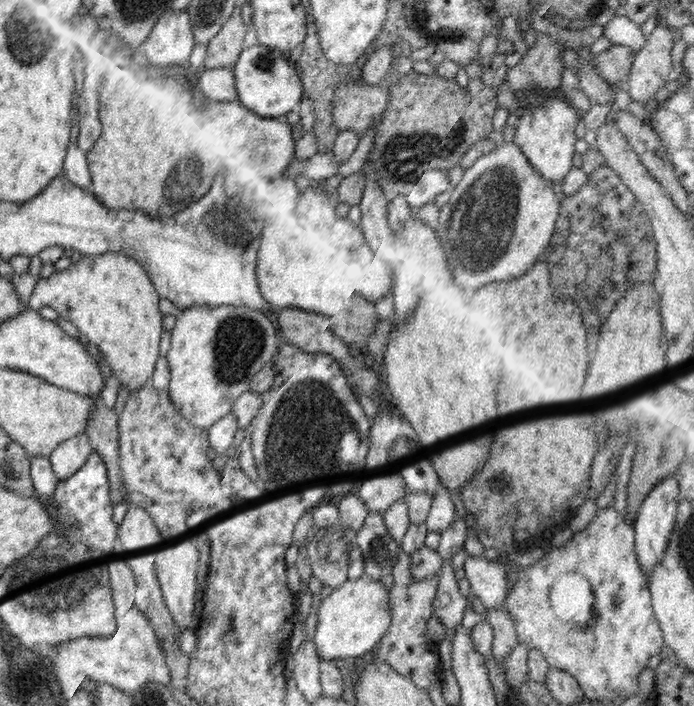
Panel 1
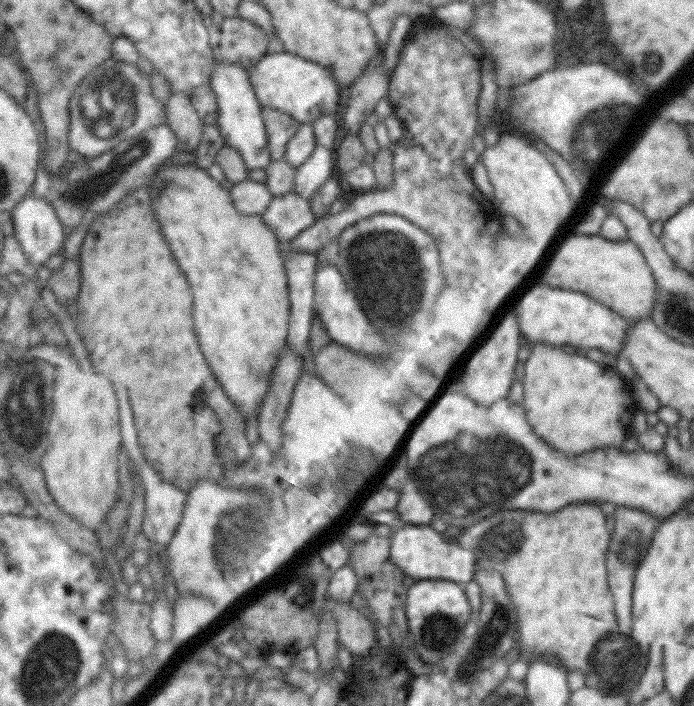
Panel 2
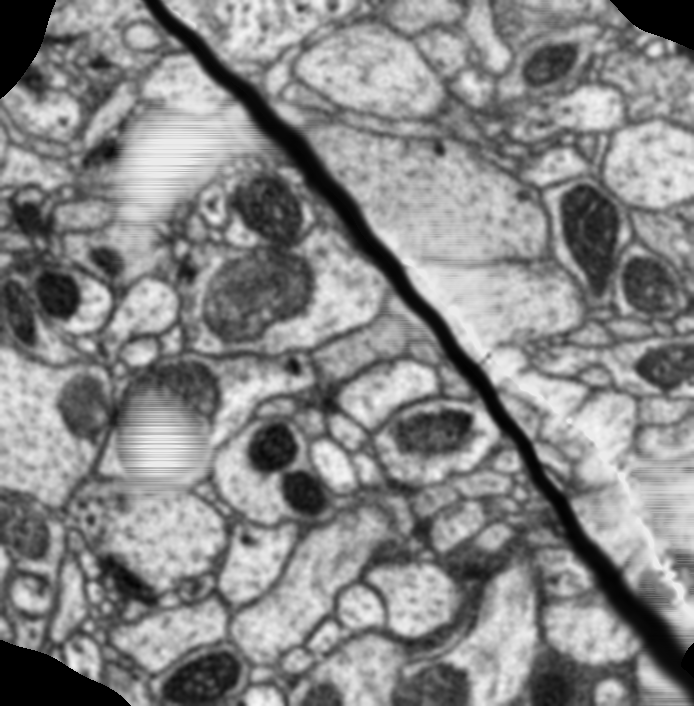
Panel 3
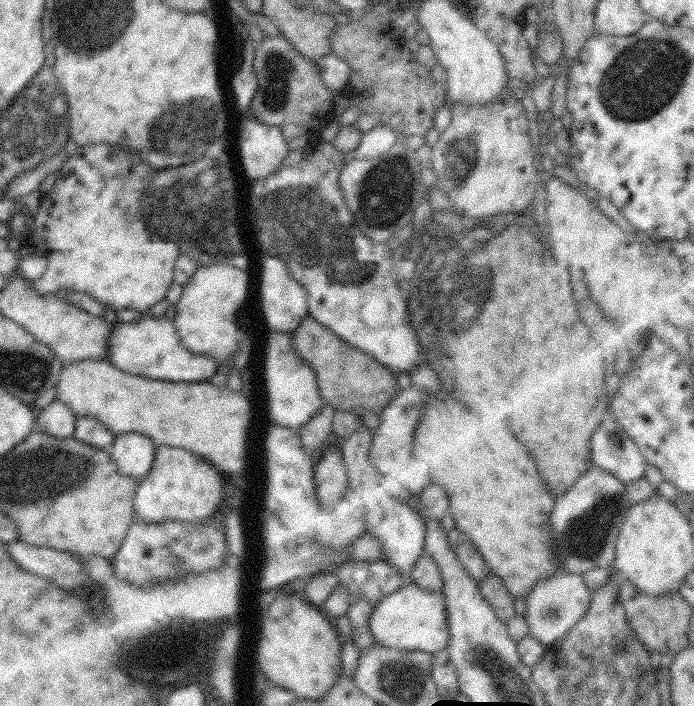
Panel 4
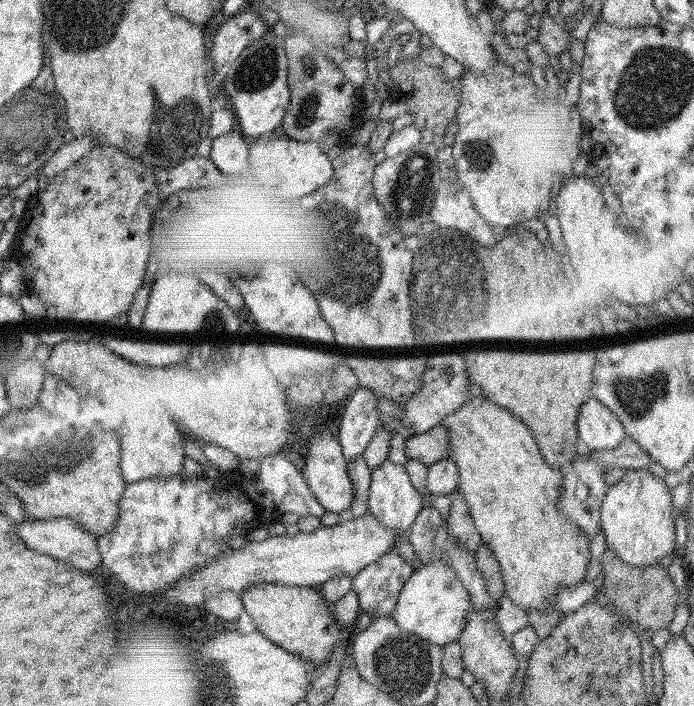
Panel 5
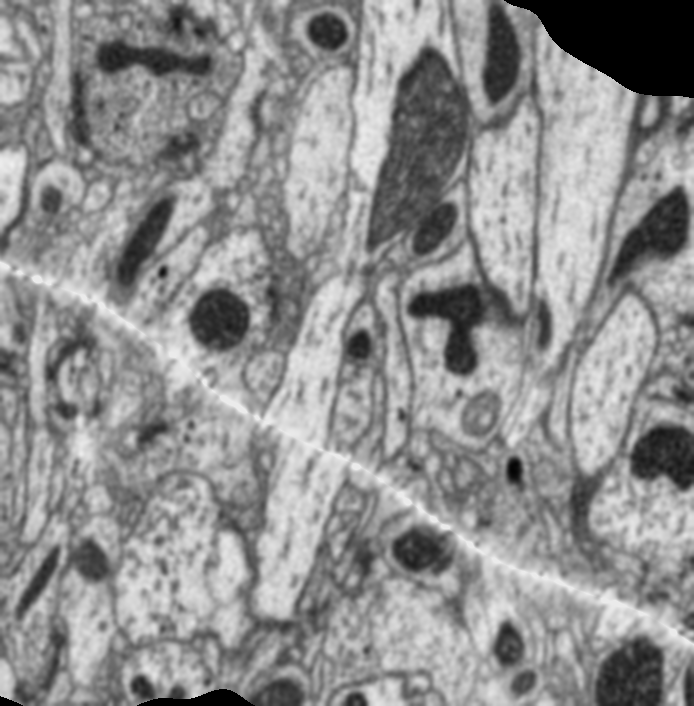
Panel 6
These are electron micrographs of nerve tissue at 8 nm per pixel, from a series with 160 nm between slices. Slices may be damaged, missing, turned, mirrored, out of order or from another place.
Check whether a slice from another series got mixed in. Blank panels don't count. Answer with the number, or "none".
6

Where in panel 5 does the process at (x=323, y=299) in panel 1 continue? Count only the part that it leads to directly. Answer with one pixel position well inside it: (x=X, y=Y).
(x=337, y=238)

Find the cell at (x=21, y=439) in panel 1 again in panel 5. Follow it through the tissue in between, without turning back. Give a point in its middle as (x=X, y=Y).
(x=247, y=411)

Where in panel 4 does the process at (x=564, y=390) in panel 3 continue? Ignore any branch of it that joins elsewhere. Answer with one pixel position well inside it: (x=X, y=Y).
(x=394, y=523)

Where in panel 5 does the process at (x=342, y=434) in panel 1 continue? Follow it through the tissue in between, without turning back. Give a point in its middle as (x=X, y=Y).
(x=327, y=472)

